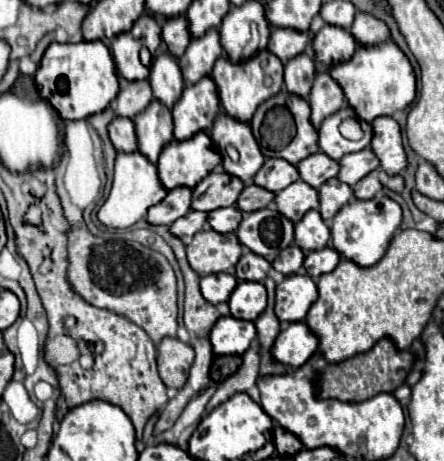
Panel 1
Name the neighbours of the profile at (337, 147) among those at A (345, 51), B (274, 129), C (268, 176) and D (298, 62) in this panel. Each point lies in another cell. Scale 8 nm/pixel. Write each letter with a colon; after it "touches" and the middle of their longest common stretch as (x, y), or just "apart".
A: apart
B: touches (317, 140)
C: apart
D: apart

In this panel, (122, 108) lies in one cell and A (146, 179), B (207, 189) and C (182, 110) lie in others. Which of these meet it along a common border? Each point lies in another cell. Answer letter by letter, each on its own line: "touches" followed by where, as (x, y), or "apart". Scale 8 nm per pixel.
A: apart
B: apart
C: apart

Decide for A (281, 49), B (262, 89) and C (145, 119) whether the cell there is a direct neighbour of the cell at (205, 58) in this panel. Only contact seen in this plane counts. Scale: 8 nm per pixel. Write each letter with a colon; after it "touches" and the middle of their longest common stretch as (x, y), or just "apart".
A: apart
B: touches (214, 62)
C: apart

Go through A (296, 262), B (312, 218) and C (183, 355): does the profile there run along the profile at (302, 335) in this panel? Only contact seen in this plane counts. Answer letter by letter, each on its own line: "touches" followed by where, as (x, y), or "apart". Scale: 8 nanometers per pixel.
A: apart
B: apart
C: apart

